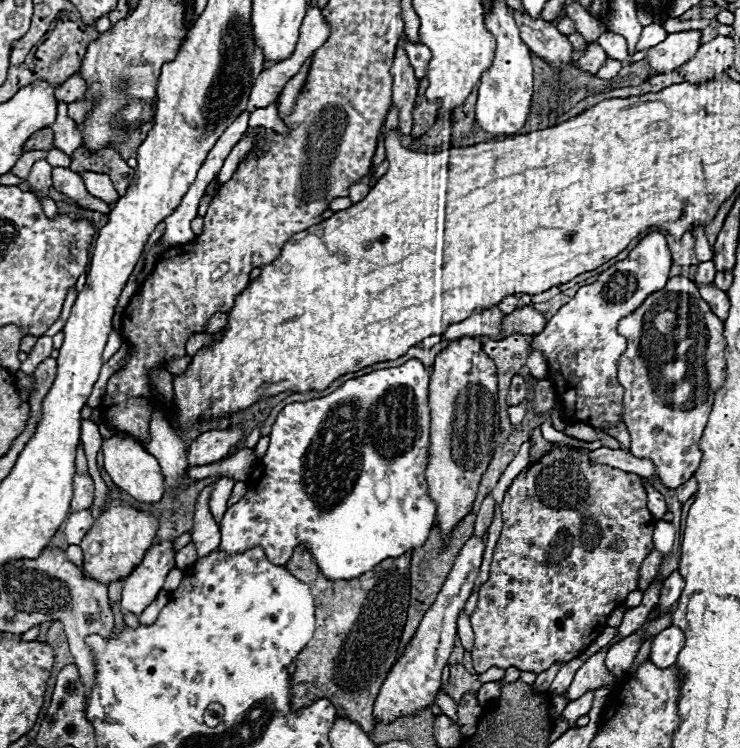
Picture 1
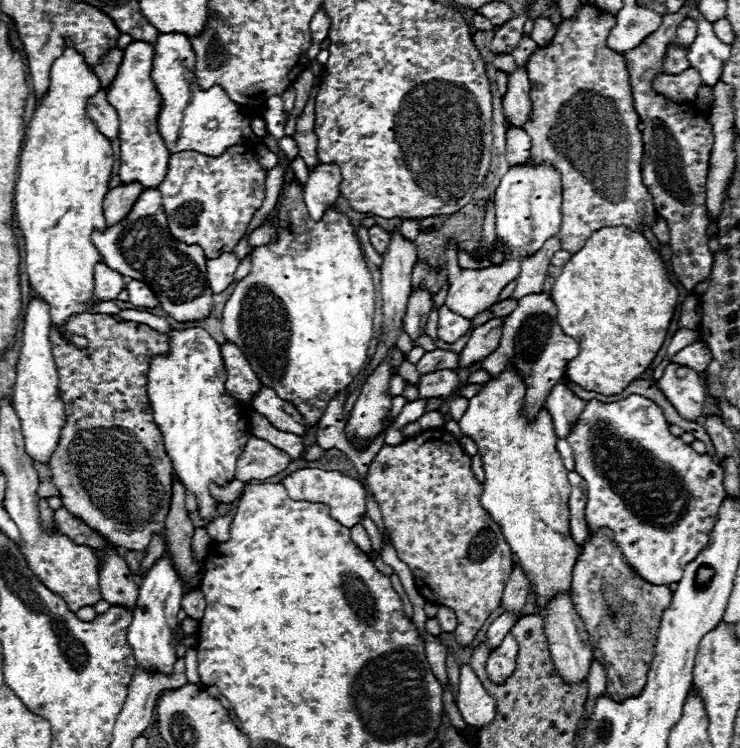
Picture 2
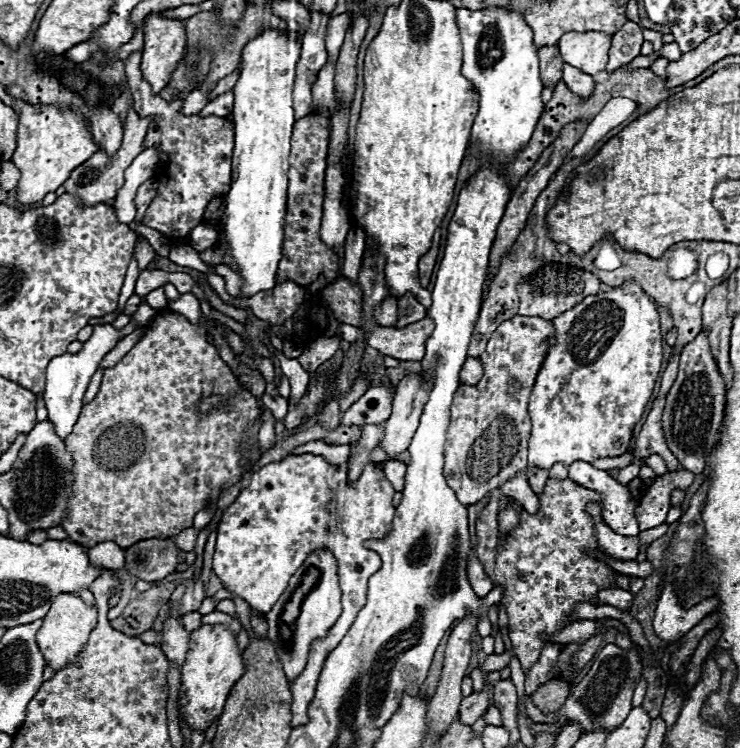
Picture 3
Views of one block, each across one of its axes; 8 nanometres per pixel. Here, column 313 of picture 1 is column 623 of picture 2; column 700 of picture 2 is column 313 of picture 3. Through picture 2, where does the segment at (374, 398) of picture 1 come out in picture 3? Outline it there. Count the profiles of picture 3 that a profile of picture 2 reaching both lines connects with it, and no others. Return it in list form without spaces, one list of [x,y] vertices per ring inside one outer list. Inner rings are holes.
[[[296,454],[278,464],[268,464],[250,478],[250,484],[240,492],[236,502],[224,510],[218,526],[214,574],[230,592],[262,614],[274,606],[290,576],[304,564],[310,552],[328,548],[336,556],[344,610],[328,634],[312,642],[306,668],[290,682],[292,728],[308,722],[308,708],[316,694],[324,660],[348,632],[358,608],[366,604],[368,578],[382,566],[380,556],[362,544],[370,538],[386,536],[394,518],[394,488],[384,478],[382,466],[376,462],[368,464],[354,484],[348,484],[346,470],[346,464],[332,466],[316,454]]]

